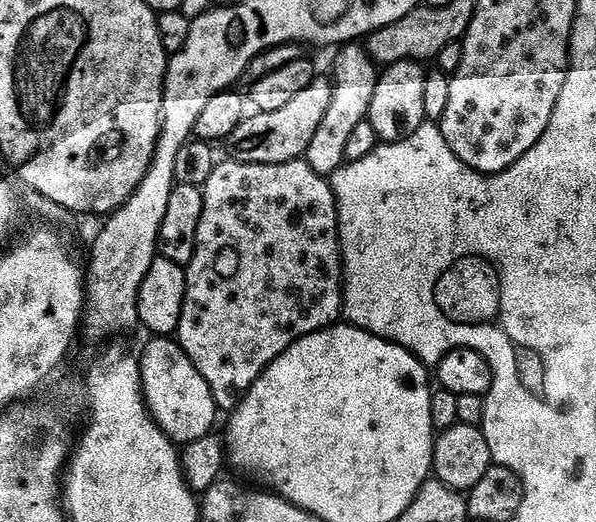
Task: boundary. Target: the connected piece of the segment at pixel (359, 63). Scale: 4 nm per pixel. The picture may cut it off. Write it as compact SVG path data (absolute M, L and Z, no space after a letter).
M350 43L338 53L341 54L334 59L334 73L331 73L333 83L331 107L327 107L327 115L323 115L323 123L319 123L315 139L311 139L311 147L307 147L303 158L311 171L326 179L332 178L346 162L347 138L351 136L351 131L355 131L355 127L359 127L361 121L368 118L371 95L375 95L379 76L374 62L360 44Z

